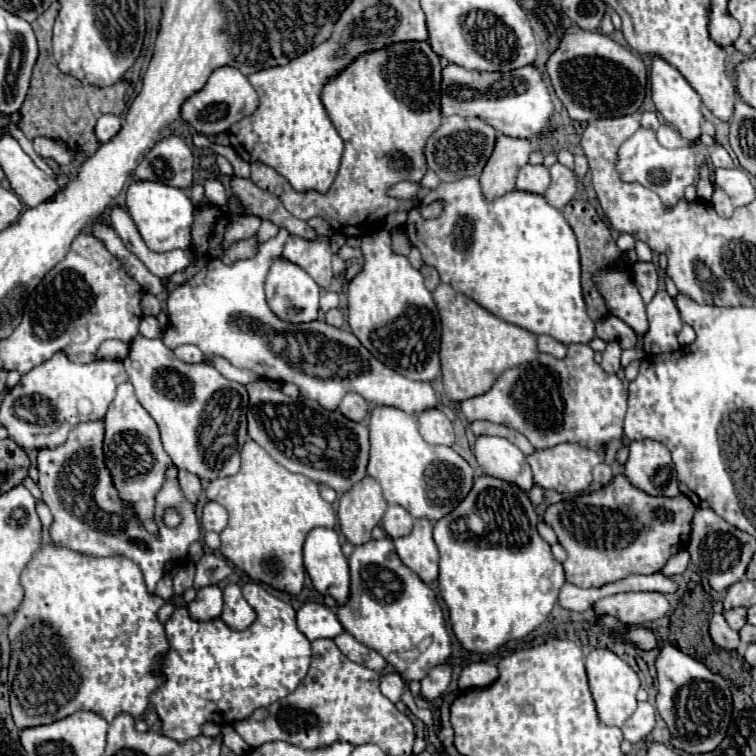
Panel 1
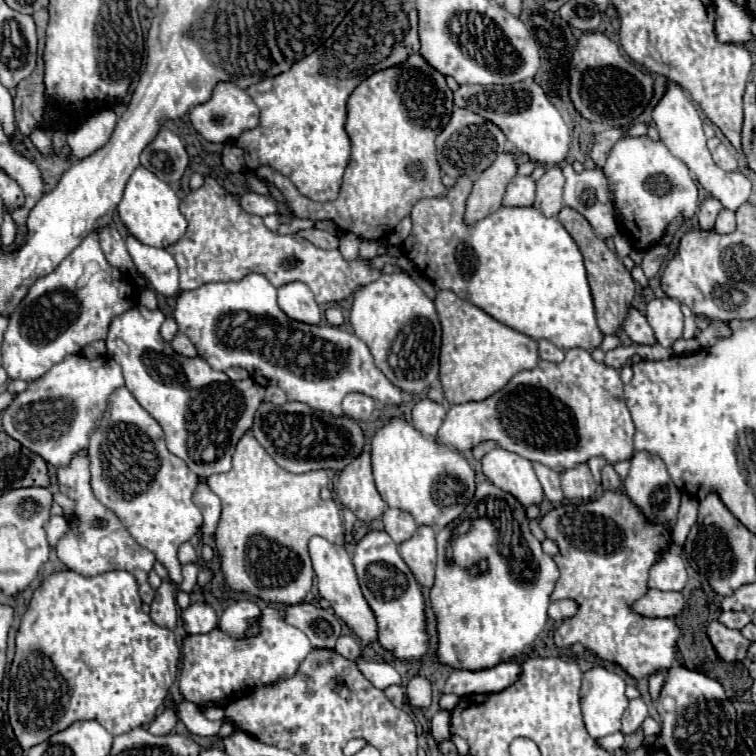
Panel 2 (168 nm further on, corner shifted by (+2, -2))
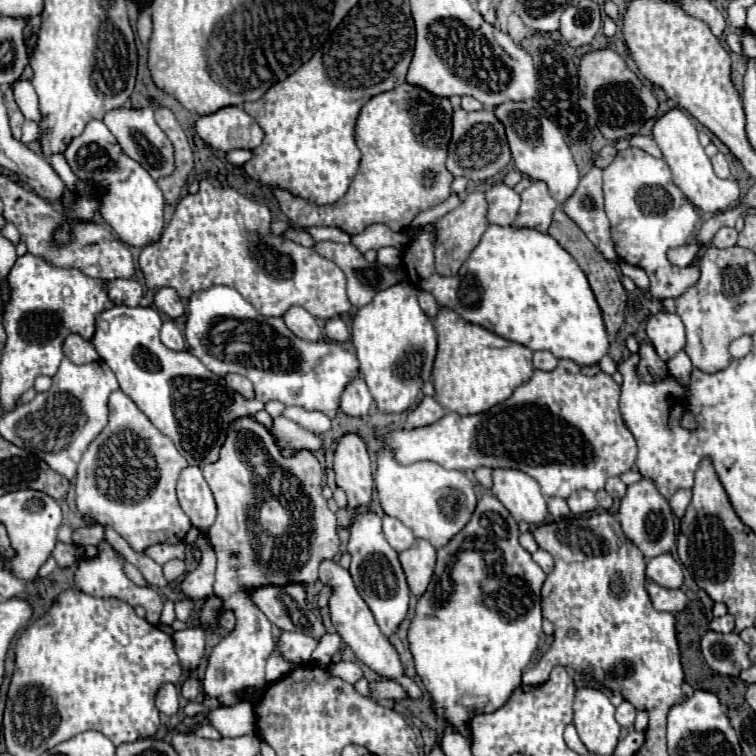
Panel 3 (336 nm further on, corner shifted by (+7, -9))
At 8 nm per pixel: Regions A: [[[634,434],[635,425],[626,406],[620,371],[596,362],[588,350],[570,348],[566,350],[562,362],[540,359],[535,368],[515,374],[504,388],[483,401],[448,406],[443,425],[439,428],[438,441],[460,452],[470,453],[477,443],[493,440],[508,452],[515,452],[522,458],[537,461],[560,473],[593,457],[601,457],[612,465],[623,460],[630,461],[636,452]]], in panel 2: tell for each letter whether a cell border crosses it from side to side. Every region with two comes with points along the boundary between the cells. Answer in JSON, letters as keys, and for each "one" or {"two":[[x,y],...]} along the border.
{"A":"one"}

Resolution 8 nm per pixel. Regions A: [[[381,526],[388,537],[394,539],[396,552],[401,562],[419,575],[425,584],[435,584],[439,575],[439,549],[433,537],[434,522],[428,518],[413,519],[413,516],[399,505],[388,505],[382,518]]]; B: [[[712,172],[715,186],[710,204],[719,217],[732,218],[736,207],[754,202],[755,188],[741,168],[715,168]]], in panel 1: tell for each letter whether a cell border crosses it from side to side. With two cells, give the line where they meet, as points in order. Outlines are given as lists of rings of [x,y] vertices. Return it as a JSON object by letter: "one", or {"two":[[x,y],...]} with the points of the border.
{"A":{"two":[[414,519],[410,532],[394,539]]},"B":{"two":[[715,185],[726,195],[736,206]]}}

